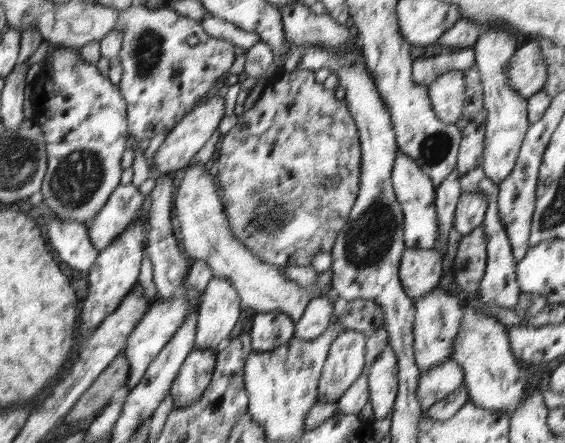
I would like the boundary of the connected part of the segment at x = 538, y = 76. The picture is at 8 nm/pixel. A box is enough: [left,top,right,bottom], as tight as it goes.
[507,40,547,100]

